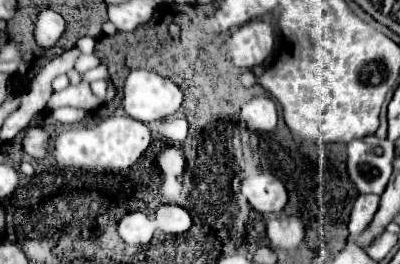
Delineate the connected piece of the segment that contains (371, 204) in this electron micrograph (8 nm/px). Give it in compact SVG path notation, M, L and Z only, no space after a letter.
M359 194L357 196L353 210L351 210L349 226L347 226L351 238L357 238L361 232L367 230L367 226L373 220L377 210L379 210L379 196L375 196L375 194Z

